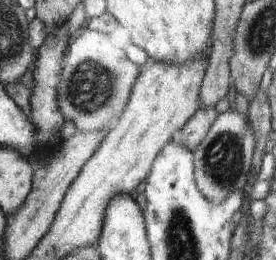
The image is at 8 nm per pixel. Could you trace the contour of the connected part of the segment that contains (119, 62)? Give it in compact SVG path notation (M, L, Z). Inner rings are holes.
M87 26L74 35L65 60L59 84L59 106L65 120L72 120L80 133L100 132L111 127L130 100L140 68L126 58L108 34L88 30Z

